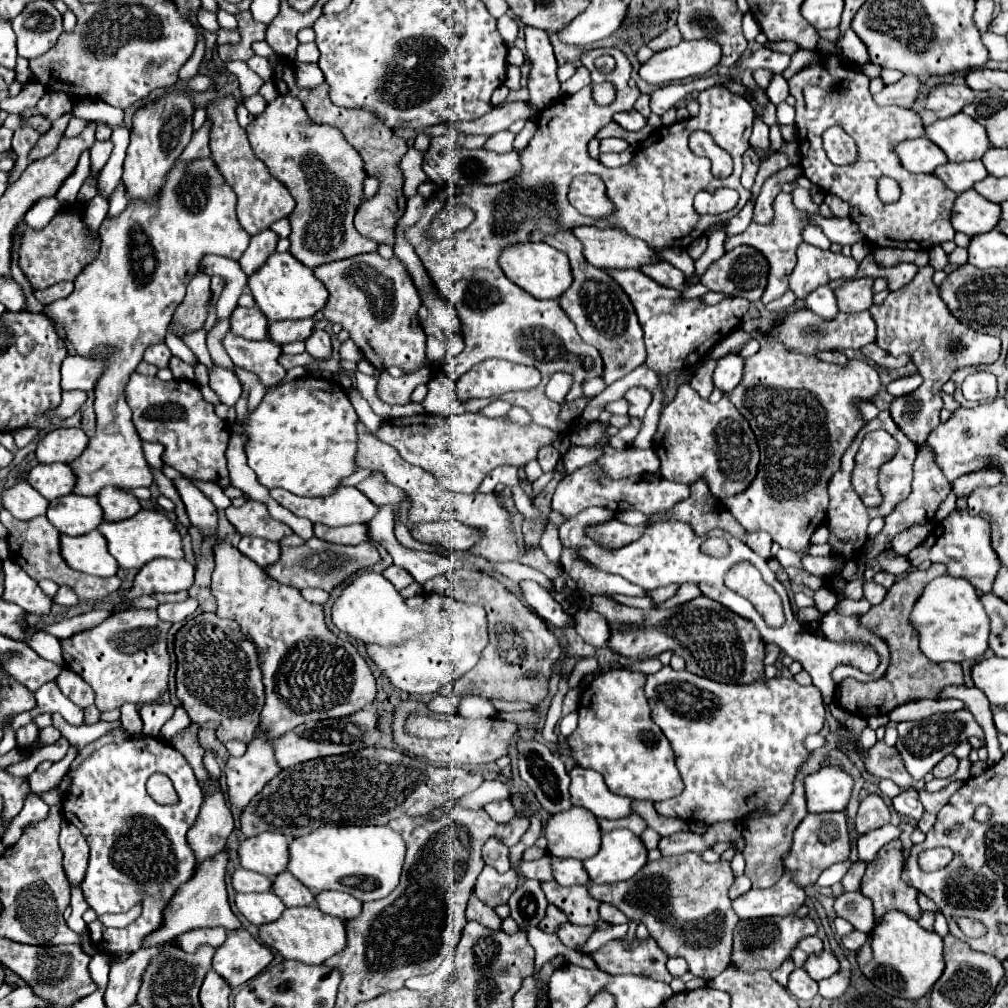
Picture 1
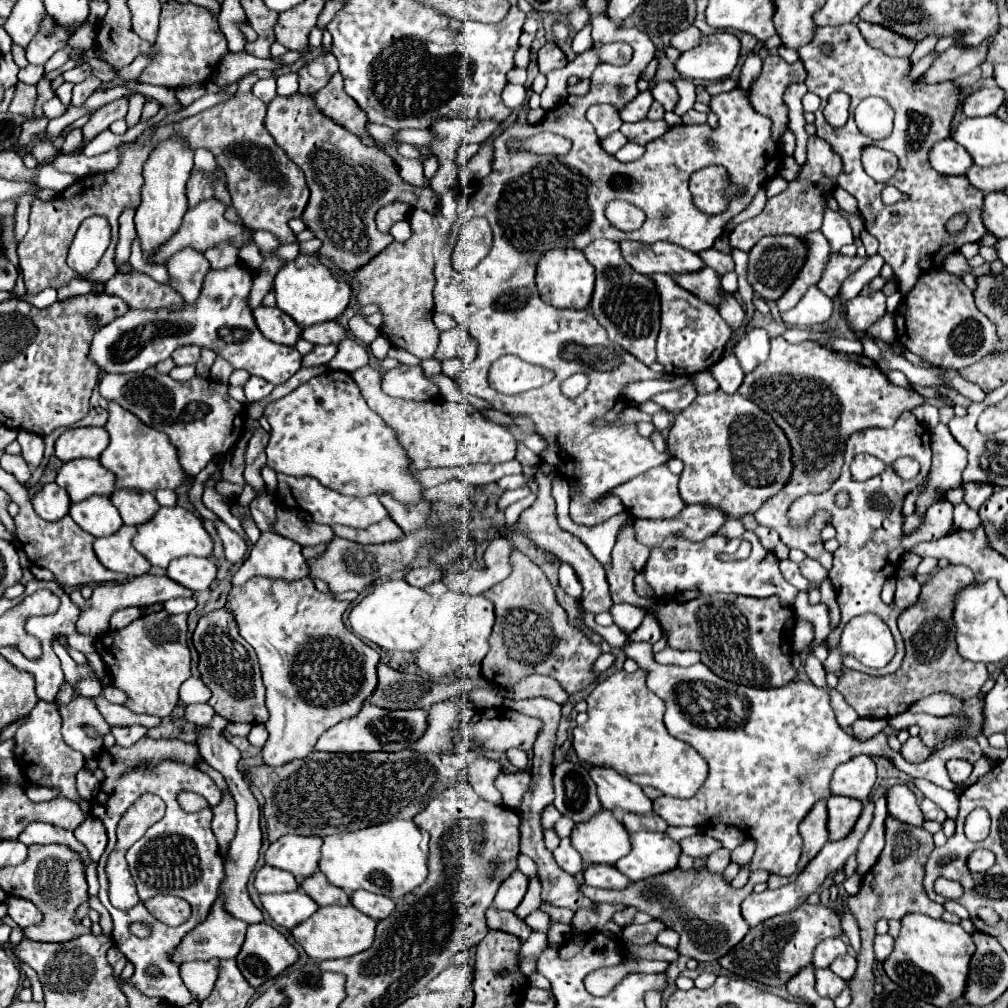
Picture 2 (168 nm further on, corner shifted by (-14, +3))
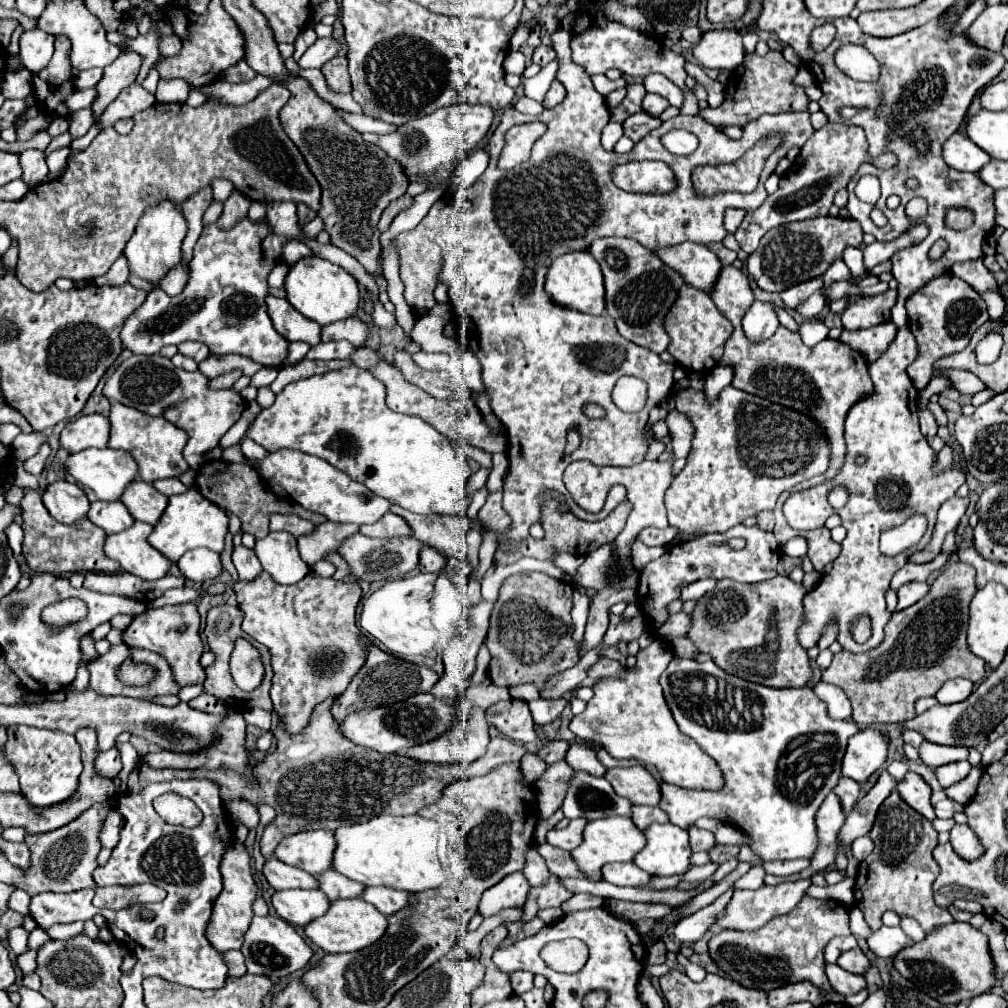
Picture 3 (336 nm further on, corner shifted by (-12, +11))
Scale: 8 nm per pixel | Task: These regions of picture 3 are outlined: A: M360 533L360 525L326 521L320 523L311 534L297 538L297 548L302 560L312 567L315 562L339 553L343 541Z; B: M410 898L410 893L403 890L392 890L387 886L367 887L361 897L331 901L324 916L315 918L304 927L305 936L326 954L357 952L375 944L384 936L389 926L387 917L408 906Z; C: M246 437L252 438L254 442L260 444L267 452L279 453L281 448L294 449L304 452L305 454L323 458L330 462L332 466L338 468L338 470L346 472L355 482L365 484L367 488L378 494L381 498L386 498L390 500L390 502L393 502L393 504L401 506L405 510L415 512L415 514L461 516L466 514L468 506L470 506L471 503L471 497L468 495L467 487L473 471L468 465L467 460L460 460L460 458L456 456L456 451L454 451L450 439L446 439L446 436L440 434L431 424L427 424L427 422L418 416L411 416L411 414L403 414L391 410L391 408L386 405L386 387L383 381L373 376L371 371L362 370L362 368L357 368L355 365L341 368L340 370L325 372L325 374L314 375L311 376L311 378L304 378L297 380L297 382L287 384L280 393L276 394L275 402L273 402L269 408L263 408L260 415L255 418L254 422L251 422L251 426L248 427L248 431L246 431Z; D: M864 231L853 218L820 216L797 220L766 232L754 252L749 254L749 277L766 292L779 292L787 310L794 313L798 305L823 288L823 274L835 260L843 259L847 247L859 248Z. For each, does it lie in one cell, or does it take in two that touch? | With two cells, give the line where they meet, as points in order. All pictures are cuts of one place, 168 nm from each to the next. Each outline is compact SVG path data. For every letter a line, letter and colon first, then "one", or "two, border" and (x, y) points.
A: one
B: two, border (361, 896), (374, 906), (387, 916)
C: one
D: two, border (822, 277), (816, 276), (807, 279), (787, 287), (780, 293)

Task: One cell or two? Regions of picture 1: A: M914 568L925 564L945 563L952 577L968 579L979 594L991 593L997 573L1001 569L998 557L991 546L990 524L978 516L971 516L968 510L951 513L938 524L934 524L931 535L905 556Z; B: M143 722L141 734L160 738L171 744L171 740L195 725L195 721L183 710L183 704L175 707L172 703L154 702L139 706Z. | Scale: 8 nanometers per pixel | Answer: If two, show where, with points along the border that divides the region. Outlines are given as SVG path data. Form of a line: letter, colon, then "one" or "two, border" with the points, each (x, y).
A: one
B: two, border (175, 707), (173, 714), (161, 727), (160, 737)

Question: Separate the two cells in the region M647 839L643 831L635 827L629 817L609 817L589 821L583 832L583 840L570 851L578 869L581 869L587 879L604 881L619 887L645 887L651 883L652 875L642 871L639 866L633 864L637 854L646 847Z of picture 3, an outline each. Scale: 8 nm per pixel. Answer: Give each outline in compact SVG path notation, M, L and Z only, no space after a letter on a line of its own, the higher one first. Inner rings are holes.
M609 817L589 821L583 832L583 840L570 851L578 869L581 869L587 879L593 881L602 881L602 867L609 863L622 863L634 861L637 854L646 847L647 839L643 831L635 827L634 822L629 817Z
M631 862L609 863L602 867L604 881L619 887L645 887L652 875Z

